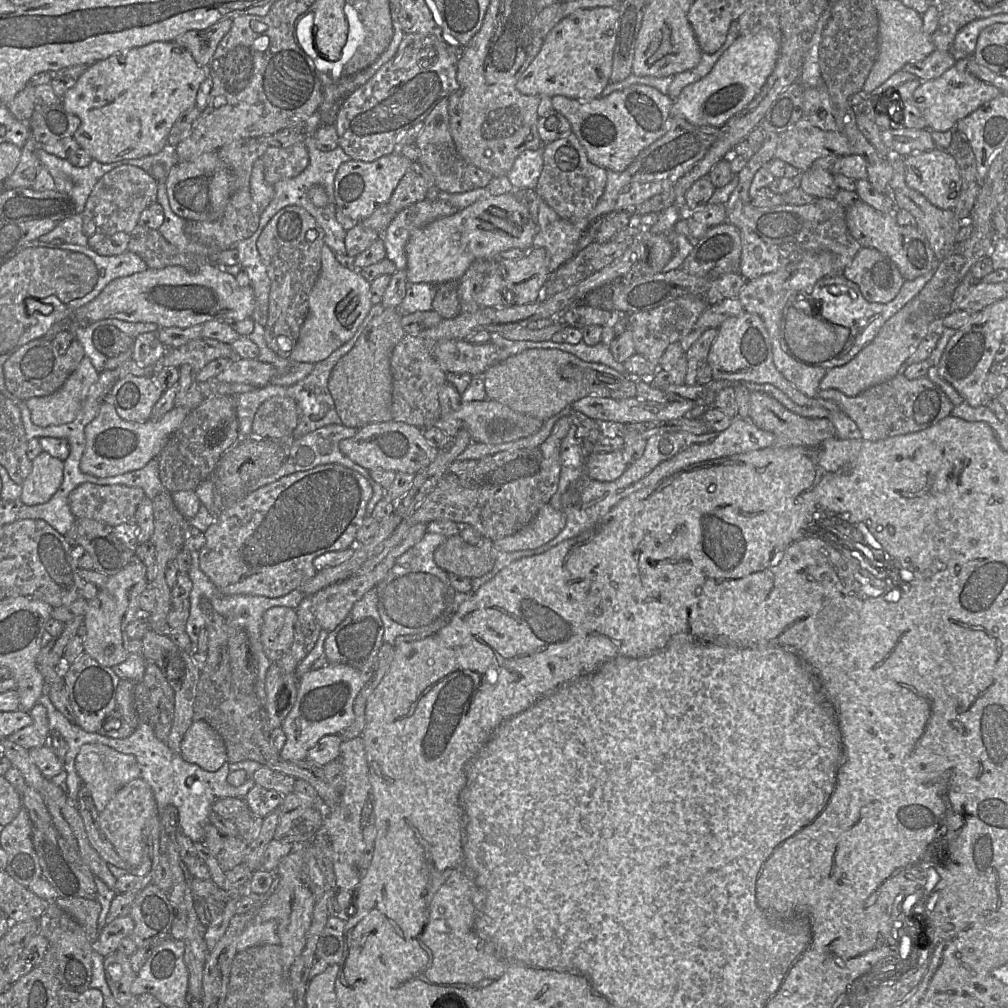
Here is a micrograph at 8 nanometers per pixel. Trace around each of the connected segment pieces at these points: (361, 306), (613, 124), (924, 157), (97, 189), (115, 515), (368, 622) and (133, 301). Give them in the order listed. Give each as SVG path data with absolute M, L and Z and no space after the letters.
M324 244L321 249L320 274L309 294L308 314L289 357L290 360L315 364L327 358L353 337L372 305L370 283L360 275L359 271L342 266L337 261L335 252Z
M634 84L623 90L615 91L606 97L579 100L556 95L551 97L551 102L553 109L561 113L569 121L572 133L576 135L584 147L591 163L607 170L623 171L642 150L665 135L668 130L674 99L651 86Z
M947 149L917 152L904 157L905 182L933 205L953 210L962 190L954 157Z
M121 165L107 172L94 186L86 202L86 210L91 212L96 221L96 232L89 237L88 246L93 249L105 238L117 233L126 232L130 234L138 225L141 212L149 205L157 202L158 180L142 168L134 165Z
M86 482L69 494L68 503L75 518L92 519L114 527L136 523L137 507L145 497L139 487Z
M376 588L370 589L352 607L346 618L333 630L328 632L324 643L324 656L332 664L344 664L361 672L371 672L383 641L384 627L378 613Z
M206 264L196 273L189 272L182 266L167 266L162 269L149 268L143 272L112 280L96 298L76 309L70 320L88 319L89 322L95 322L108 318L117 318L131 322L155 323L159 328L186 328L212 320L223 321L225 318L243 320L250 318L254 307L253 288L250 285L240 286L235 276L224 271L216 264Z

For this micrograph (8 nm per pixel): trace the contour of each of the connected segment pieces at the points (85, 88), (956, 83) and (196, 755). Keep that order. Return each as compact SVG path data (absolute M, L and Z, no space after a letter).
M155 41L141 47L134 47L114 54L106 59L90 65L77 79L76 84L66 91L62 97L64 108L79 117L81 125L74 133L74 138L81 148L86 150L93 159L101 163L112 163L121 160L138 159L159 153L168 143L168 136L176 120L186 110L196 106L196 97L201 84L208 78L207 67L199 66L192 54L175 41Z
M957 61L941 77L922 81L921 85L913 92L913 100L926 120L928 129L945 132L955 129L956 123L960 119L1001 94L1002 92L997 87L980 80L969 72L965 61Z
M195 721L186 732L179 754L186 762L215 772L227 762L222 737L205 721Z

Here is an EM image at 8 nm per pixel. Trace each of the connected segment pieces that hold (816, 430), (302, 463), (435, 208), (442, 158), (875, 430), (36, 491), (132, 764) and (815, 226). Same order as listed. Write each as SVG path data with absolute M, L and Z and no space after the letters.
M750 392L750 420L758 428L772 432L776 437L775 446L778 447L812 447L826 439L837 437L836 428L828 418L799 416L763 392Z
M331 424L331 425L327 425L322 428L319 428L308 434L305 434L298 439L294 439L289 448L288 456L286 460L284 461L283 465L280 467L280 469L275 474L272 474L270 476L267 476L258 480L253 485L253 490L261 488L272 482L275 482L283 476L286 476L295 472L299 472L299 471L309 470L318 465L340 464L358 472L359 474L364 476L370 483L373 489L373 494L367 504L366 510L367 510L367 515L371 515L377 502L381 500L383 497L385 497L385 490L380 484L378 484L371 477L370 472L366 468L352 461L350 458L345 456L339 449L339 442L343 439L347 439L347 438L351 438L355 436L358 430L359 429L357 428L350 428L342 424Z
M439 197L436 200L424 199L397 212L388 227L380 234L385 247L385 257L395 264L397 270L406 269L405 247L413 232L456 211L458 210L443 197Z
M448 98L441 99L423 121L423 129L416 138L420 162L430 170L441 193L461 193L486 186L494 176L465 161L457 151L450 133Z
M903 373L870 387L857 396L847 396L839 390L828 389L820 390L818 397L837 403L840 410L857 424L862 438L867 441L922 431L951 415L954 409L943 390L927 376L910 380Z
M42 451L32 461L30 474L21 484L21 501L25 505L48 502L58 491L64 475L64 461Z
M84 744L75 760L75 769L82 783L90 791L94 806L102 812L113 795L130 781L140 778L140 767L136 758L123 754L102 744Z
M765 130L761 148L738 173L738 185L726 205L727 222L736 226L741 235L742 253L740 273L748 281L761 275L785 269L797 263L808 252L830 251L835 255L834 269L830 275L843 273L860 250L861 245L849 233L845 208L834 198L816 198L804 205L783 204L773 207L754 207L750 202L749 188L756 172L775 158L779 134Z

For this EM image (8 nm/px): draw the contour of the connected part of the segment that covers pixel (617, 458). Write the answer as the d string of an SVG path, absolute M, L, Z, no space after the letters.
M622 450L592 453L586 459L585 474L592 480L609 482L620 477L627 466Z

